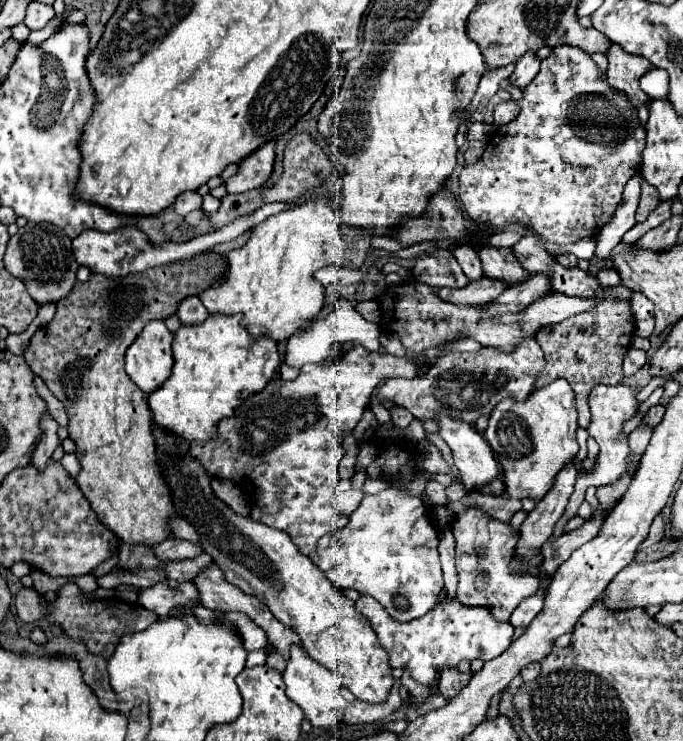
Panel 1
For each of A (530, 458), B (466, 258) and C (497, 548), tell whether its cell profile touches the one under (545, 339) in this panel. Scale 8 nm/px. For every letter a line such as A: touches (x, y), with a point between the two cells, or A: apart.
A: touches (572, 390)
B: apart
C: apart

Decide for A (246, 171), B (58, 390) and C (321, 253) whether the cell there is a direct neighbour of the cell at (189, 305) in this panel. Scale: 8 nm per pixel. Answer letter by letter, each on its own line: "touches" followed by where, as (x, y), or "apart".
A: apart
B: touches (183, 300)
C: touches (203, 304)

